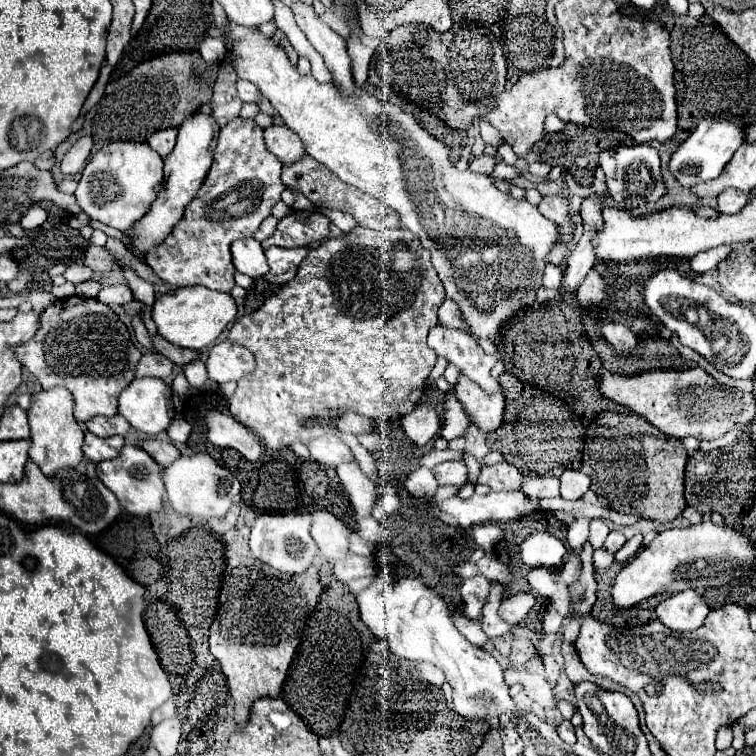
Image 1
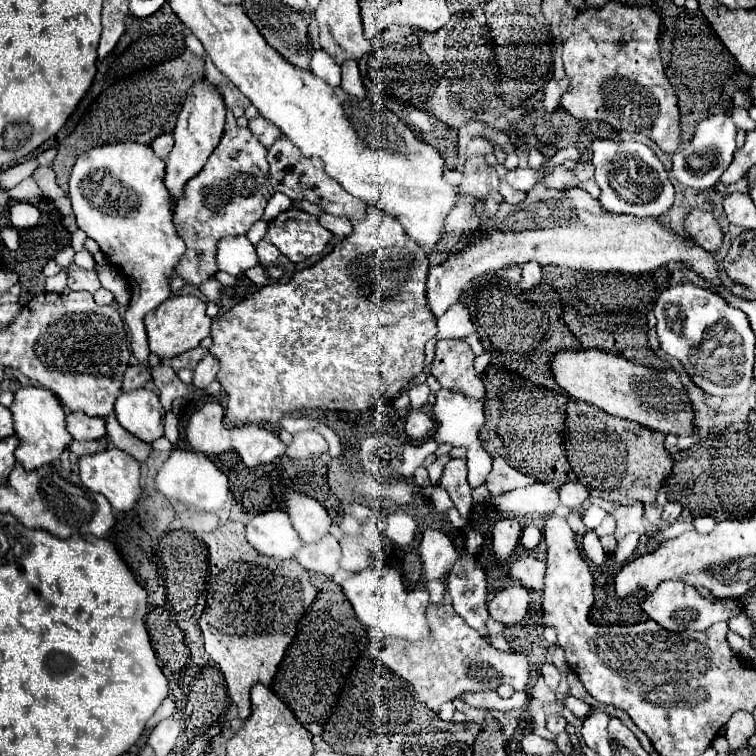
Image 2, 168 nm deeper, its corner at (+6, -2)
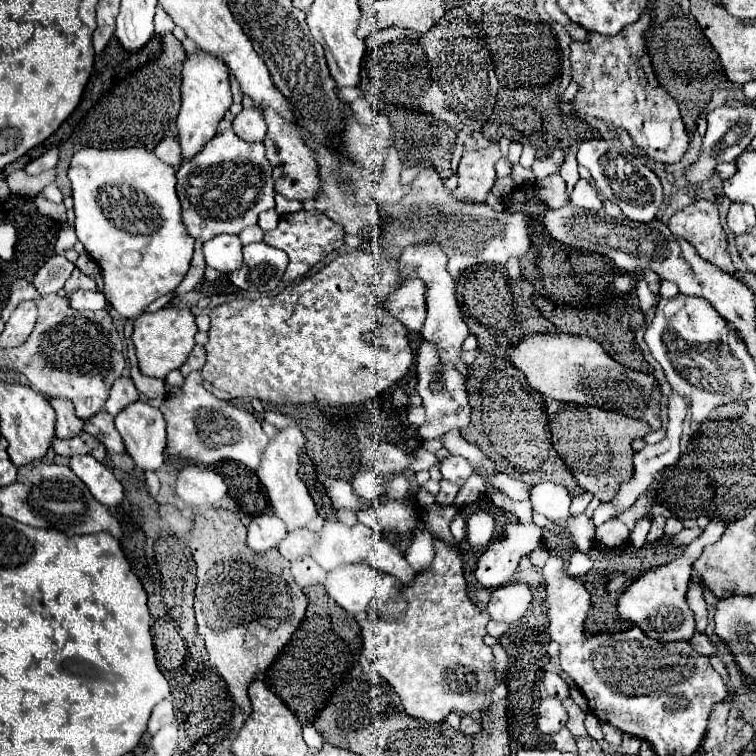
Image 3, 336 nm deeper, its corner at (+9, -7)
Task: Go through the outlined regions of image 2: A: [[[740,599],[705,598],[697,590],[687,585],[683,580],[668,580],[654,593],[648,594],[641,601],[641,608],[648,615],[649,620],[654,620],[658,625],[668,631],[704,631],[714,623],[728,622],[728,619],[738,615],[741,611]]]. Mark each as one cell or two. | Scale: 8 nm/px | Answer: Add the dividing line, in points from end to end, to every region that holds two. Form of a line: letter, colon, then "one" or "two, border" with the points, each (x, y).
A: one

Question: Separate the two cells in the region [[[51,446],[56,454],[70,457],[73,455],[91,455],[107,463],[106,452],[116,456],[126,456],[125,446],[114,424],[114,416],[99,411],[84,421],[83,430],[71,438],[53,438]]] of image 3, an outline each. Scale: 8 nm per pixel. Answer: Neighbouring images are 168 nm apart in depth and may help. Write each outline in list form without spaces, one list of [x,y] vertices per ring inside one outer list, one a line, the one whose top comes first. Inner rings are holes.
[[[105,411],[97,412],[97,414],[84,421],[82,431],[86,434],[91,434],[91,436],[102,442],[109,453],[116,456],[115,452],[117,452],[122,457],[126,456],[125,446],[115,428],[112,414]]]
[[[85,432],[72,436],[71,438],[53,438],[51,446],[56,454],[60,456],[70,457],[73,455],[91,455],[99,458],[101,463],[107,463],[106,452],[104,444]]]

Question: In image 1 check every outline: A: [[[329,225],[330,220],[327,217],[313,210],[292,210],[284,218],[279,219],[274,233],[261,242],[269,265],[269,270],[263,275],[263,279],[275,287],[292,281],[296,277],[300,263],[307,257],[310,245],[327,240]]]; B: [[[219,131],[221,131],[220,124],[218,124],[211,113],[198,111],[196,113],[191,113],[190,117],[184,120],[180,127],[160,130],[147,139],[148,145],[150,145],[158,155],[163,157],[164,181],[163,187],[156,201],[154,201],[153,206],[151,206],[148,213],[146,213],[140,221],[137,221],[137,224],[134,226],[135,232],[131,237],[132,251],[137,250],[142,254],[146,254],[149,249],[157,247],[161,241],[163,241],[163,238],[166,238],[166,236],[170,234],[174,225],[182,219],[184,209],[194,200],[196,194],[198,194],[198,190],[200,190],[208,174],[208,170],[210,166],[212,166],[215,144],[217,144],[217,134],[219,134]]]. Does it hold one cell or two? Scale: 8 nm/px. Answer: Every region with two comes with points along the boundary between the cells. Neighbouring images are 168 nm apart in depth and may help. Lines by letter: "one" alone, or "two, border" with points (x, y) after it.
A: two, border (308, 248), (306, 246), (284, 247), (272, 245), (265, 250)
B: two, border (177, 128), (175, 144), (169, 154), (163, 158)

